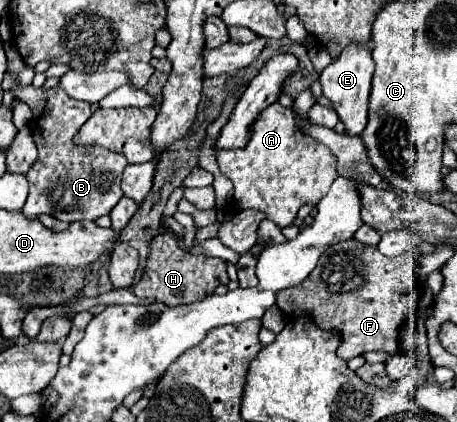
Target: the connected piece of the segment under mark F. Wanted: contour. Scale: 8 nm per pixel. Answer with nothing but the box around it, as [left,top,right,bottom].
[277,238,415,360]

